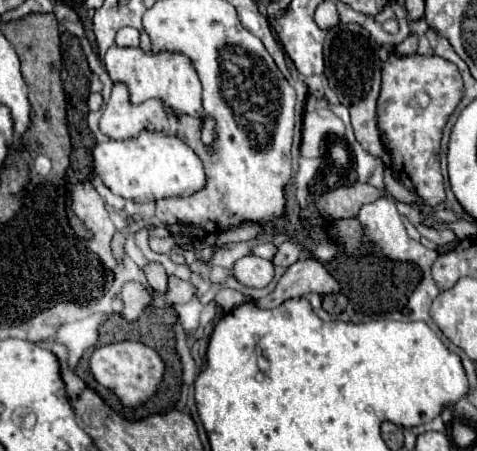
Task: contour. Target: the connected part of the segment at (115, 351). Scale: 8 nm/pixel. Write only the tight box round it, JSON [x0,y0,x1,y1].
[90,341,164,407]

